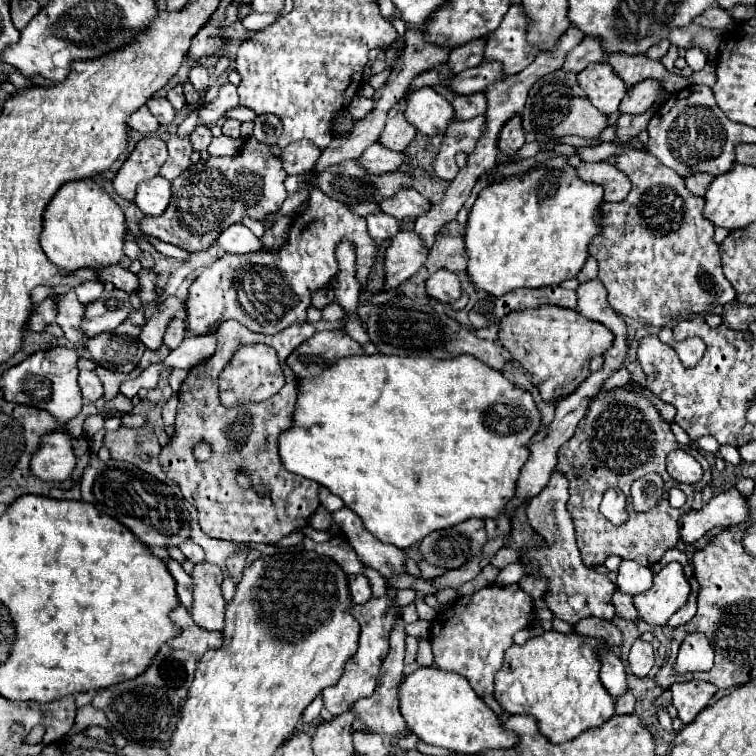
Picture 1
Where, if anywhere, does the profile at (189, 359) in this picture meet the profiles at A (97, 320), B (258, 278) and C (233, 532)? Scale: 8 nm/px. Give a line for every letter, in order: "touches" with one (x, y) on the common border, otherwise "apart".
A: apart
B: touches (200, 334)
C: touches (209, 356)

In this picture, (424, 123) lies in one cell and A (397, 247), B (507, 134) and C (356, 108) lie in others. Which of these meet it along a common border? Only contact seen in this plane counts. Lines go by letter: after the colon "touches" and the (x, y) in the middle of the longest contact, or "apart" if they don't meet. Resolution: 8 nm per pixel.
A: apart
B: apart
C: apart

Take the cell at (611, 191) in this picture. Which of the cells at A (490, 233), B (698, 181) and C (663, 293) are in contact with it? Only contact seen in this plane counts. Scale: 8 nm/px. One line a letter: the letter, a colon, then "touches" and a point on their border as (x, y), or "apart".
A: touches (591, 183)
B: apart
C: touches (627, 179)

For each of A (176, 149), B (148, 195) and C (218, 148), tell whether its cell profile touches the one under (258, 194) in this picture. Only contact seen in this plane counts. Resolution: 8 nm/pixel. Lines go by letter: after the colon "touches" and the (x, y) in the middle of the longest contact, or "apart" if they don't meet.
A: touches (182, 172)
B: touches (166, 207)
C: touches (230, 155)

